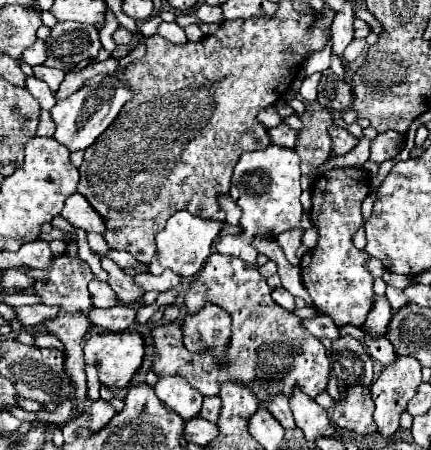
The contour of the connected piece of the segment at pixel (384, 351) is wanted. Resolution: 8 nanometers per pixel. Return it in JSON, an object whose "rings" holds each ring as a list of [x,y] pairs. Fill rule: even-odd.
{"rings":[[[367,335],[367,337],[365,337],[365,347],[367,347],[367,353],[369,353],[375,361],[379,361],[383,367],[387,367],[387,365],[391,365],[391,363],[397,361],[397,355],[395,355],[395,351],[393,351],[393,345],[391,345],[385,337],[381,337],[381,339],[377,339],[377,341],[371,341],[369,335]]]}

